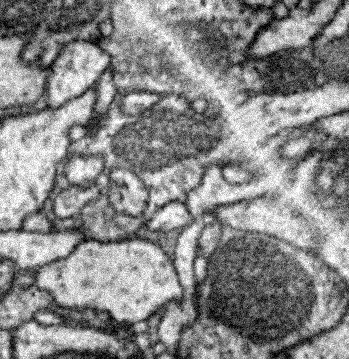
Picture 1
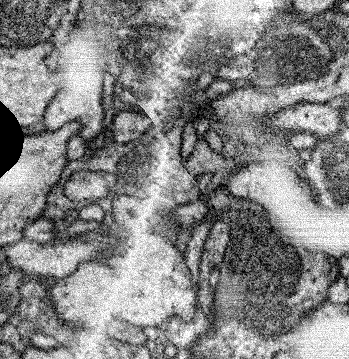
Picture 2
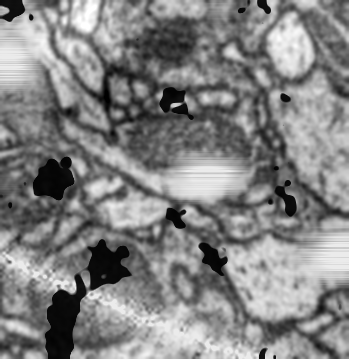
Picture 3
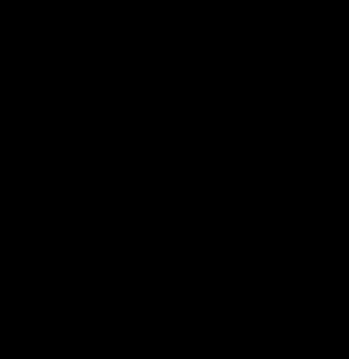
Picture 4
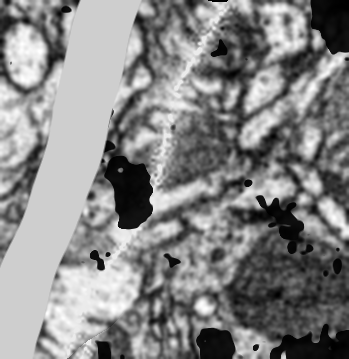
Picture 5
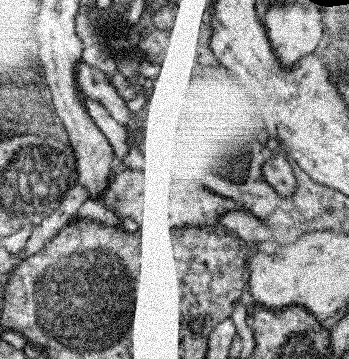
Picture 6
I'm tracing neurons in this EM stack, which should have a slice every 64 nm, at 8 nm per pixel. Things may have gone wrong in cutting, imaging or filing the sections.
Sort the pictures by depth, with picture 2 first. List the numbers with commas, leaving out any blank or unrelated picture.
2, 1, 3, 5, 6

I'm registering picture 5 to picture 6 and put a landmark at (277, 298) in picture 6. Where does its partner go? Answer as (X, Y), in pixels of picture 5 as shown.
(109, 307)

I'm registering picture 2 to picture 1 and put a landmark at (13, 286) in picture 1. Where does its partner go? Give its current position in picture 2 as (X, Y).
(12, 304)

